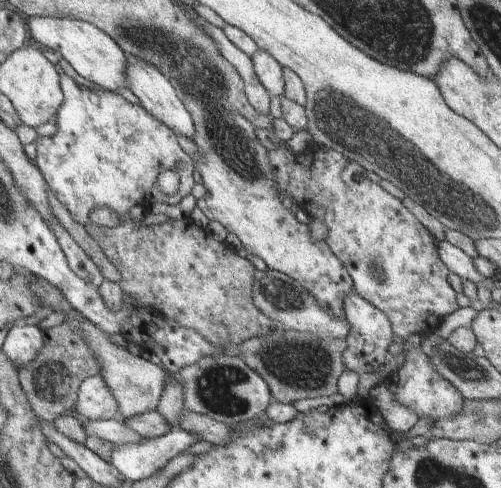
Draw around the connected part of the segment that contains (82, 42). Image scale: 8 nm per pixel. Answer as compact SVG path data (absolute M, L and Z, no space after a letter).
M37 16L26 19L30 35L38 45L57 53L58 56L70 62L74 72L82 75L86 80L104 87L104 90L119 92L128 88L127 74L129 69L128 56L119 43L107 32L100 30L94 24L73 18L40 18Z

